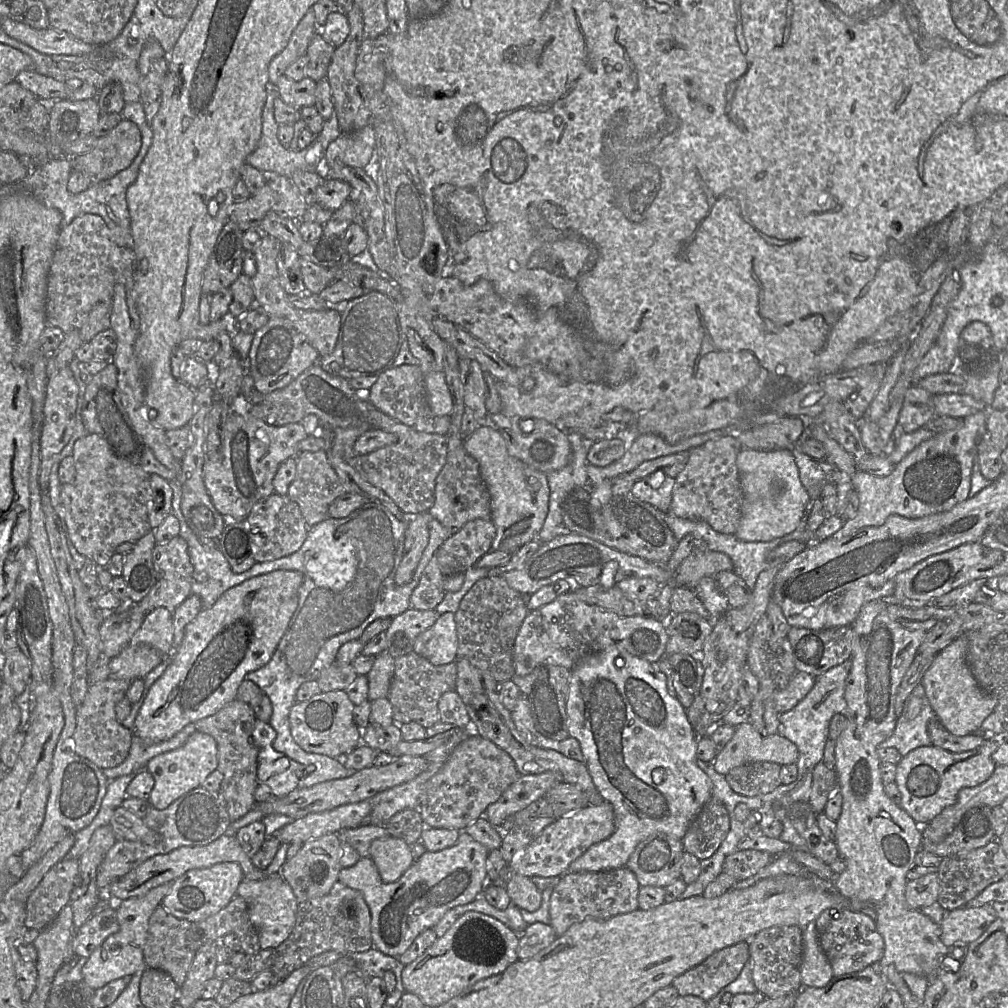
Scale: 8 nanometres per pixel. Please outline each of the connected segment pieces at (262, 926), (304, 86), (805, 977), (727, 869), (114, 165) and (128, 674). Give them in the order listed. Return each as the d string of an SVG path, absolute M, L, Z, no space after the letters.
M280 873L267 875L262 880L243 879L236 895L247 903L248 916L258 933L262 950L275 949L289 937L295 925L298 901L292 888Z
M282 75L272 86L277 89L278 97L294 108L301 109L305 106L315 105L317 82L309 77L294 81Z
M812 921L803 928L802 987L822 988L833 977L832 967L819 943L816 922Z
M742 850L728 856L722 866L722 873L734 877L737 882L750 878L769 864L773 856L758 850Z
M123 118L108 134L98 138L97 145L91 151L71 158L72 171L88 174L91 184L112 178L131 165L141 146L142 136L138 126Z
M148 644L127 645L109 663L109 679L132 681L144 678L165 658L156 648Z

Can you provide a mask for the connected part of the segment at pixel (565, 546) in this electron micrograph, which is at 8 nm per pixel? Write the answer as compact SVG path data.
M562 533L543 543L521 569L506 572L502 578L522 595L532 595L541 587L560 579L571 581L574 587L593 586L599 582L603 572L613 573L615 584L626 578L651 578L662 586L673 582L674 579L674 574L664 565L650 563L574 533Z

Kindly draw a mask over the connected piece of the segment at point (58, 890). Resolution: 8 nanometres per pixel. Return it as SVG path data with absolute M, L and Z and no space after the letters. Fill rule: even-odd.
M63 858L46 873L25 903L26 930L41 932L69 904L79 870L79 859Z

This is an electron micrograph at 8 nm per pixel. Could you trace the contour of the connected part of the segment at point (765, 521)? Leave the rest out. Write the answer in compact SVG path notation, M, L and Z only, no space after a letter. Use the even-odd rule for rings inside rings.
M742 448L736 465L743 492L742 515L734 534L736 538L745 542L769 542L795 531L812 500L799 478L791 451Z

